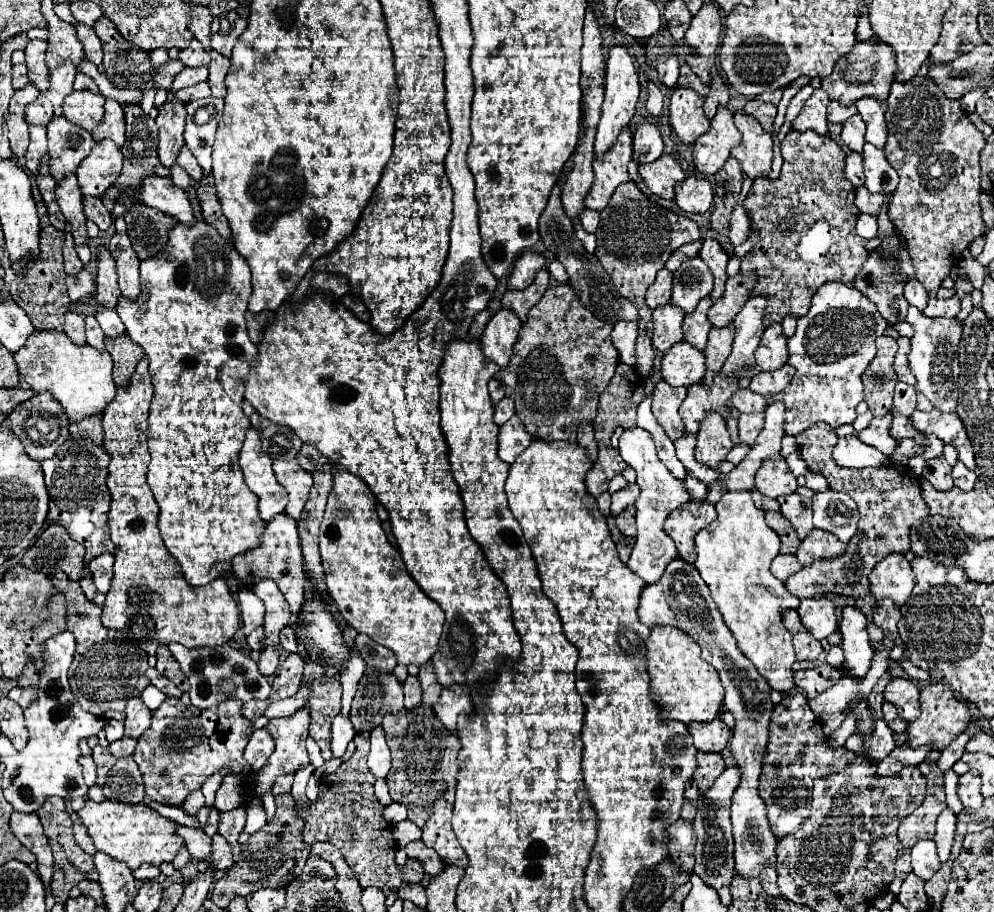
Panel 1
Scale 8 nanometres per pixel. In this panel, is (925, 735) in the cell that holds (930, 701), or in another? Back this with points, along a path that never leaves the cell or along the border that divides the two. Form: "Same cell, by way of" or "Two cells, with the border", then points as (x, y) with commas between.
Same cell, by way of (930, 718)

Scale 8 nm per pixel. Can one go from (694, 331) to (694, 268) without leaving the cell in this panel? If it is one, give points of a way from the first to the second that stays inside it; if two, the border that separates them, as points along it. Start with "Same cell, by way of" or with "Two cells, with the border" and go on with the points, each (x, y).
Two cells, with the border (686, 314), (692, 313), (697, 308), (697, 305), (699, 304), (699, 301), (701, 301), (701, 299), (710, 296)

